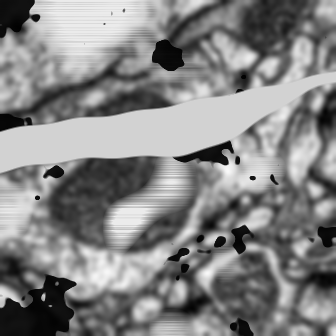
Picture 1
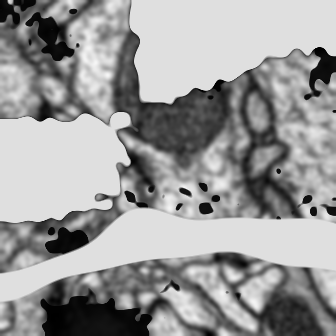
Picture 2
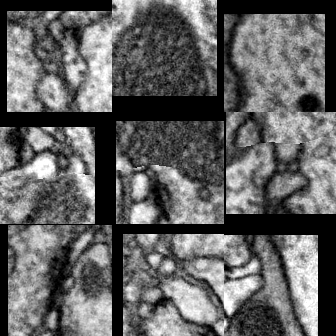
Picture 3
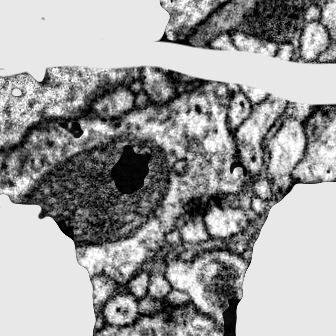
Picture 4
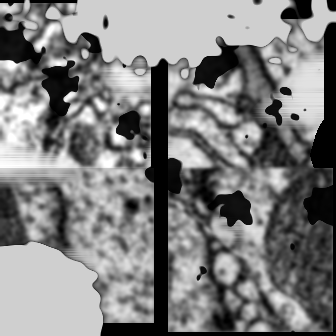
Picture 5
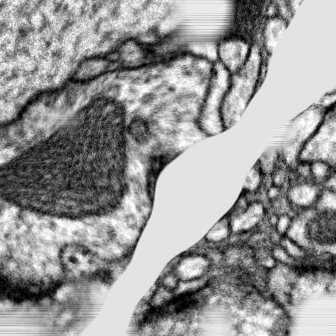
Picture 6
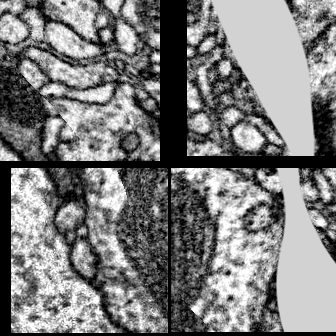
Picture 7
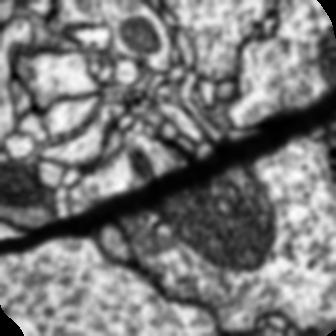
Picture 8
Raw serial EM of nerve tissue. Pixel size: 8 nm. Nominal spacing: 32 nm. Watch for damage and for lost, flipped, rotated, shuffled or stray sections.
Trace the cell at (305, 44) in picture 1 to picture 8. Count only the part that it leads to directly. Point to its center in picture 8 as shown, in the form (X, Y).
(18, 145)

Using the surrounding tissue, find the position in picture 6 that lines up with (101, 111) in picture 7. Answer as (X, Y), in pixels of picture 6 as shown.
(186, 113)

